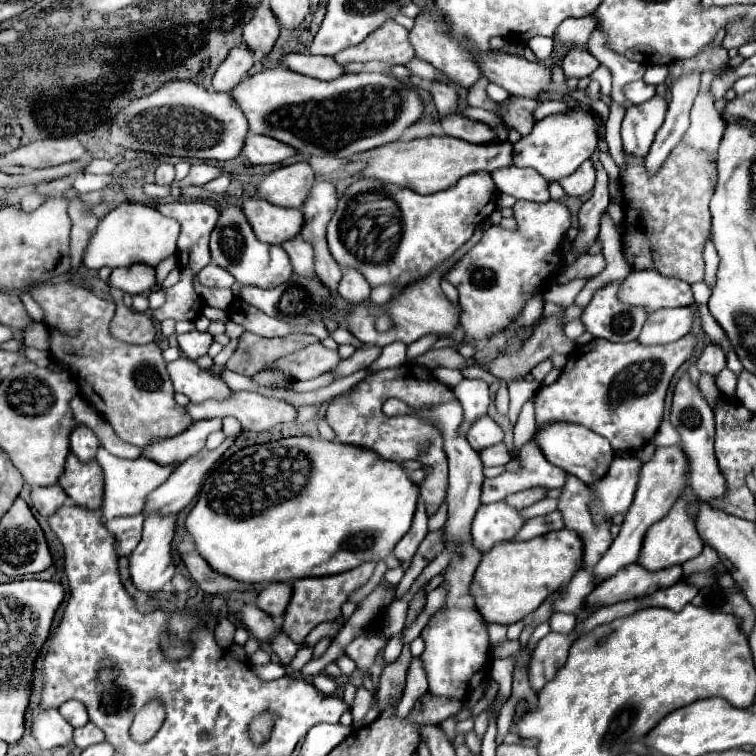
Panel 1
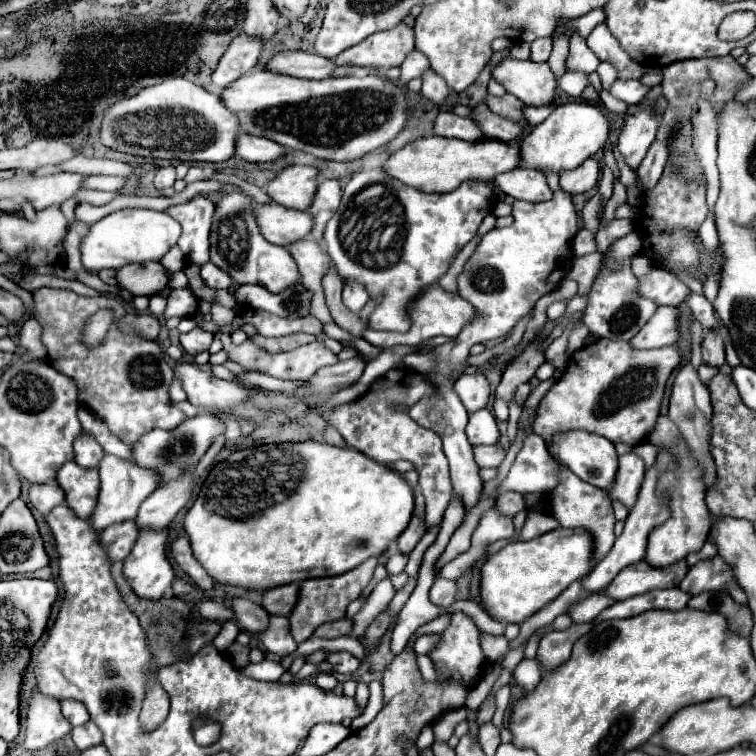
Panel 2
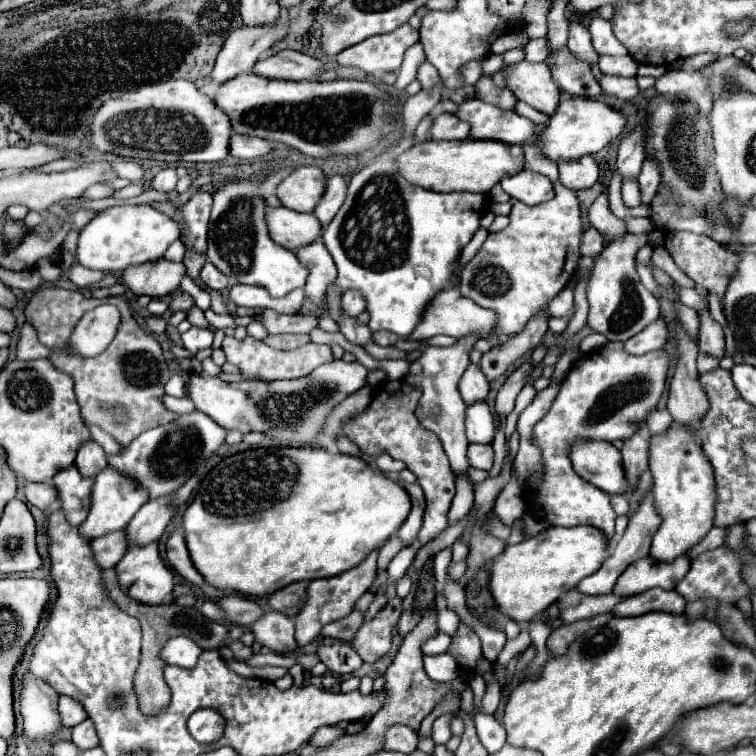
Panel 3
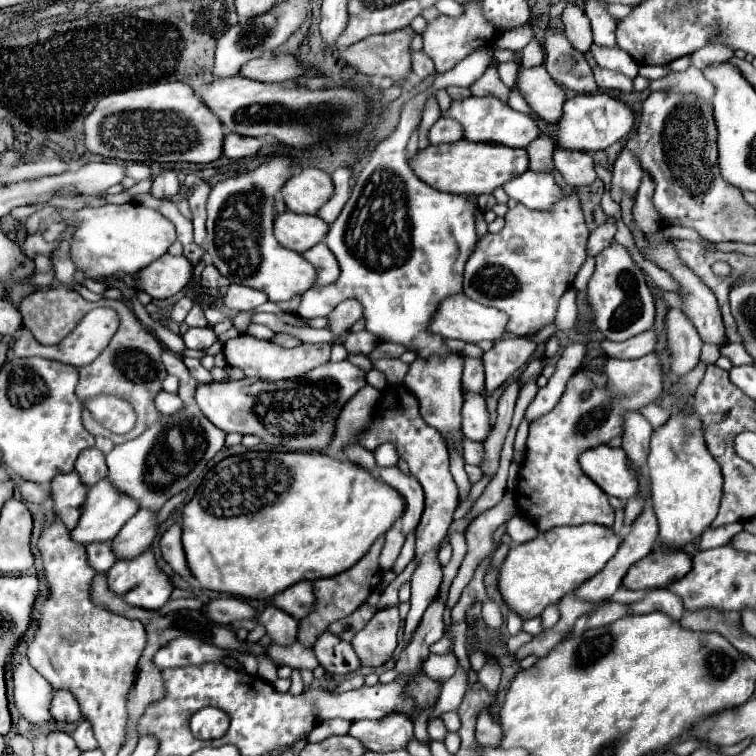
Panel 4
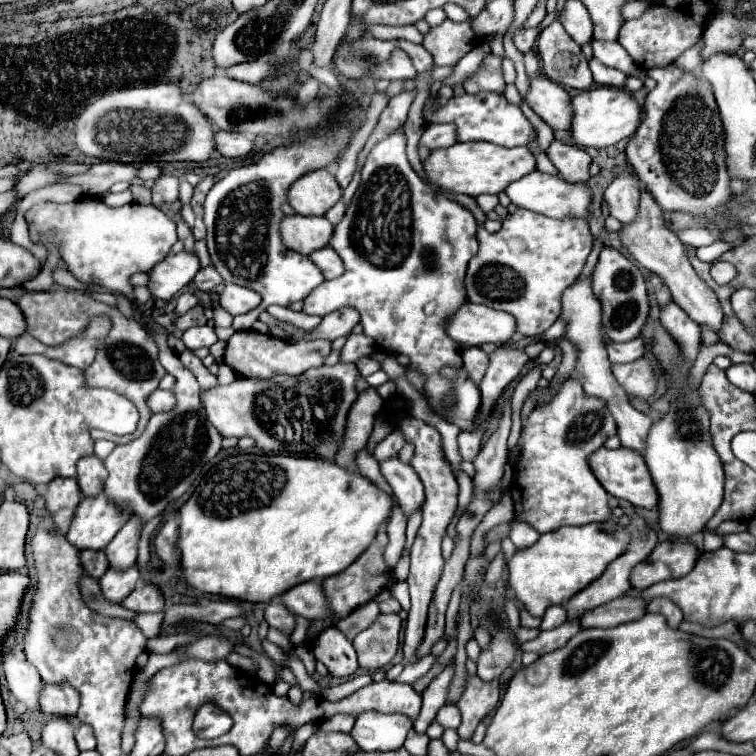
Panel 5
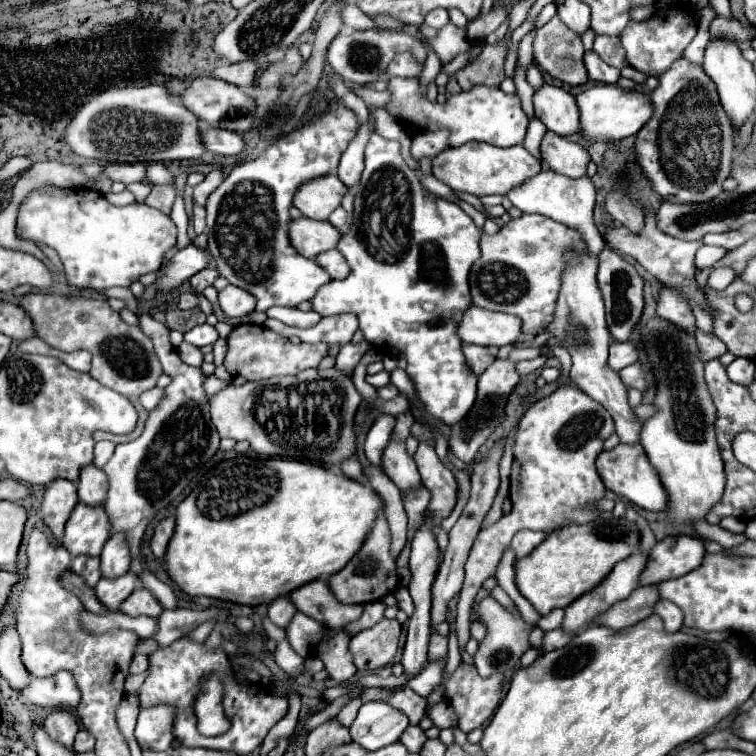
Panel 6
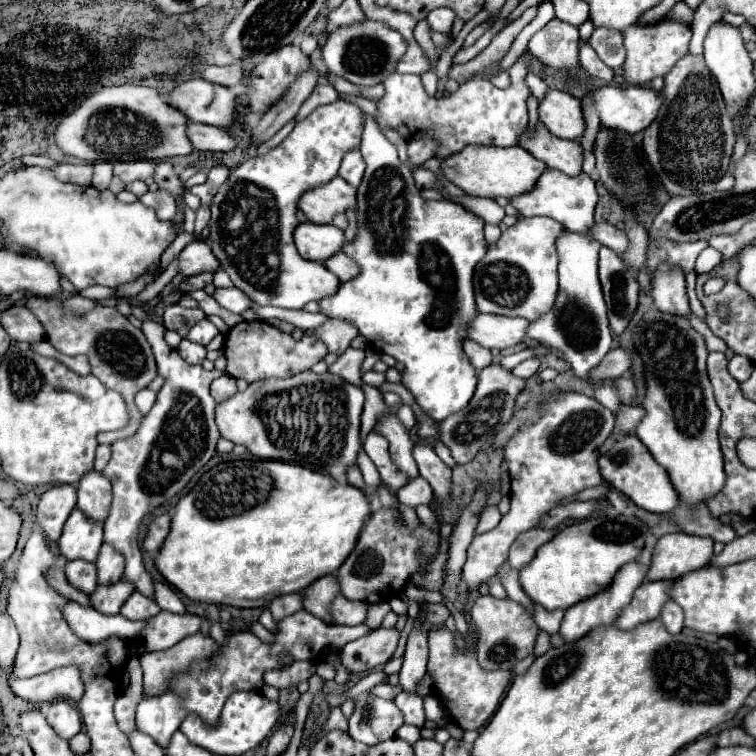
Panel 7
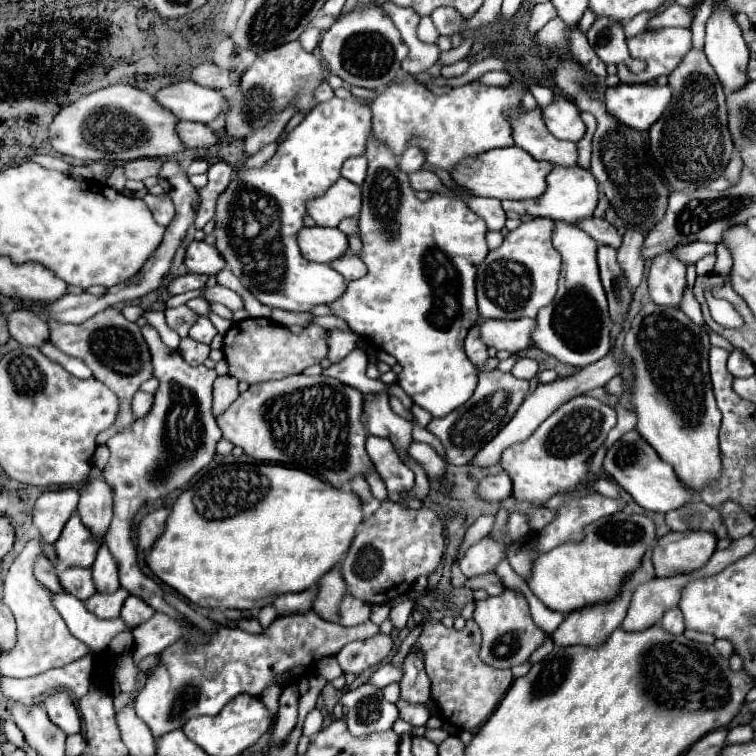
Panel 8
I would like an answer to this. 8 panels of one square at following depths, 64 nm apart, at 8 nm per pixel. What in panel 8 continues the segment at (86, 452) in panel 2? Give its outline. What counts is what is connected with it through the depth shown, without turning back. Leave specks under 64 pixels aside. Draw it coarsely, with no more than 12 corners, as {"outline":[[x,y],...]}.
{"outline":[[102,478],[80,488],[78,514],[102,542],[112,520],[112,488]]}

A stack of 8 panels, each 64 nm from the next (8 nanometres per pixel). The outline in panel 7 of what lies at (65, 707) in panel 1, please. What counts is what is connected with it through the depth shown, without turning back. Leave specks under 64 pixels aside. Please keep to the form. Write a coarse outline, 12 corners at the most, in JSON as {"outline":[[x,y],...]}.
{"outline":[[76,666],[28,680],[10,680],[32,704],[78,702],[84,686]]}

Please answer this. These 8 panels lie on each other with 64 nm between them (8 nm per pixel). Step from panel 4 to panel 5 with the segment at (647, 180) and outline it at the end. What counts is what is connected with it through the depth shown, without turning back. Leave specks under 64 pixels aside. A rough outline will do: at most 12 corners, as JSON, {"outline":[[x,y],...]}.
{"outline":[[650,190],[620,232],[628,252],[698,324],[720,332],[722,308]]}

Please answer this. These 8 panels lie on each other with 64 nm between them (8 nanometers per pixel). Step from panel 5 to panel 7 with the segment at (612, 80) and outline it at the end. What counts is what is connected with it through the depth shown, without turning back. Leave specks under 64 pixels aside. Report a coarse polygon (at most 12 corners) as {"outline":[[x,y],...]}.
{"outline":[[580,40],[580,64],[594,78],[614,80],[596,52]]}

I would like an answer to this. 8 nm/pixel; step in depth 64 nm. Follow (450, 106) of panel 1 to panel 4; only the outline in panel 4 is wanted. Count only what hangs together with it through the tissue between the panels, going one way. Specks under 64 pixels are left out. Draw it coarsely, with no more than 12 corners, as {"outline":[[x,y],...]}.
{"outline":[[422,50],[412,52],[412,70],[418,80],[436,74]]}

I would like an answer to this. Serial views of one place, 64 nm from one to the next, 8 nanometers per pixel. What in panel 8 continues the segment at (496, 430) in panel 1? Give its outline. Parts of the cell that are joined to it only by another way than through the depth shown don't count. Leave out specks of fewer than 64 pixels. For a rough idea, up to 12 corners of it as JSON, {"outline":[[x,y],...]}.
{"outline":[[368,136],[360,260],[332,314],[434,418],[478,368],[486,222],[416,198]]}

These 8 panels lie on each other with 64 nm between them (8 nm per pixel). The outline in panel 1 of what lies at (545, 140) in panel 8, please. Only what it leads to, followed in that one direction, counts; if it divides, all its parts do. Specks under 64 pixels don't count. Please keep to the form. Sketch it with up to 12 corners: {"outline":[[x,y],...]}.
{"outline":[[586,160],[576,174],[560,180],[568,196],[594,188],[594,166]]}

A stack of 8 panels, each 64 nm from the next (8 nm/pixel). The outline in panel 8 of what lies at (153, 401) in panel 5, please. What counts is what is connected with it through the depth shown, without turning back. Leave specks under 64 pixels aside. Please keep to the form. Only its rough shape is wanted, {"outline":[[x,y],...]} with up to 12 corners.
{"outline":[[134,394],[132,412],[136,418],[148,414],[154,394]]}

